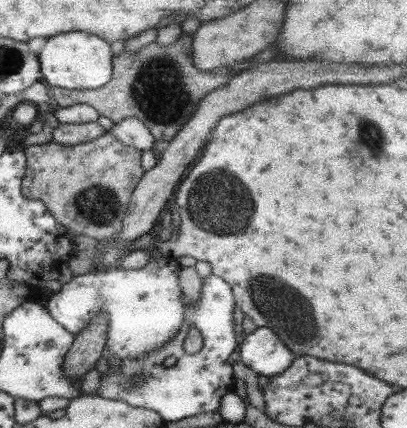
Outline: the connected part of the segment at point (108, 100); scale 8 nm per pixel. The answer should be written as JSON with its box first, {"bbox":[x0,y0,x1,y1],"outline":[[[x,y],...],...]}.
{"bbox":[53,34,233,142],"outline":[[[183,34],[172,45],[154,42],[137,52],[123,50],[112,59],[112,79],[97,89],[63,89],[53,86],[54,106],[78,103],[92,105],[100,115],[115,123],[125,117],[137,117],[145,123],[156,142],[170,142],[193,115],[201,98],[210,91],[223,87],[233,76],[224,65],[203,71],[193,65],[194,34]]]}

